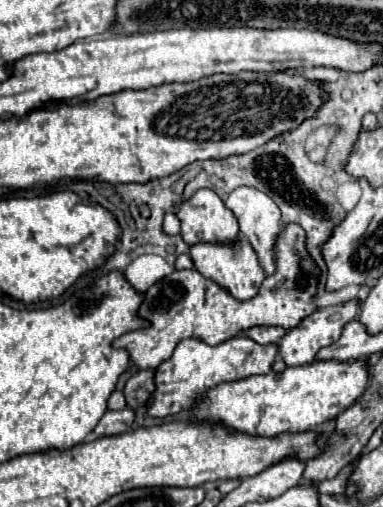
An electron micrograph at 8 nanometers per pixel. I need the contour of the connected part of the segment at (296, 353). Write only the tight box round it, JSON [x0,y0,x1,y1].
[279,300,357,366]

